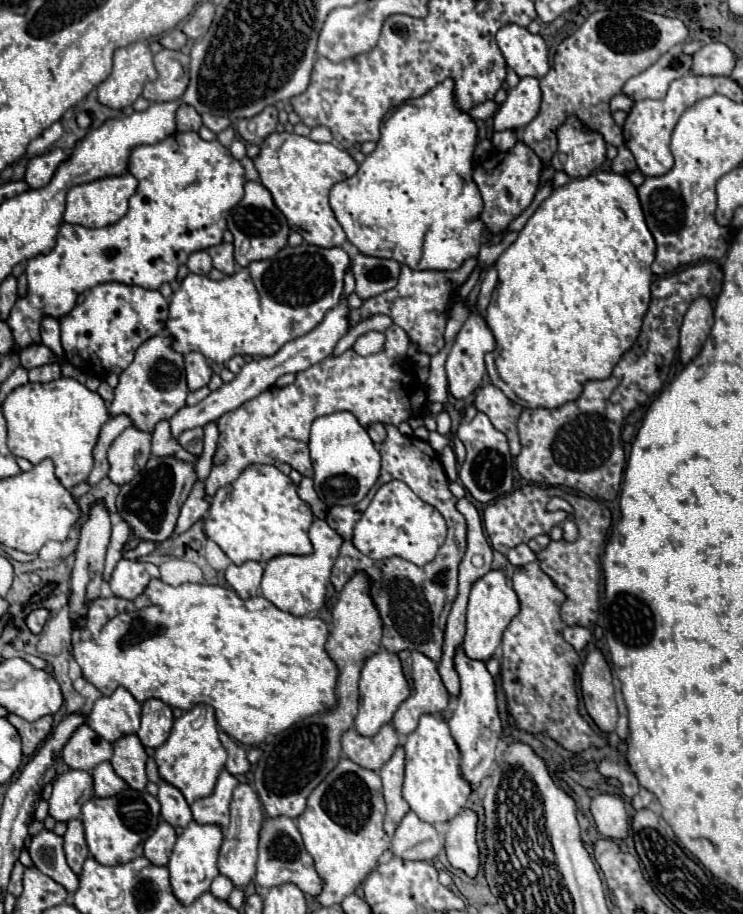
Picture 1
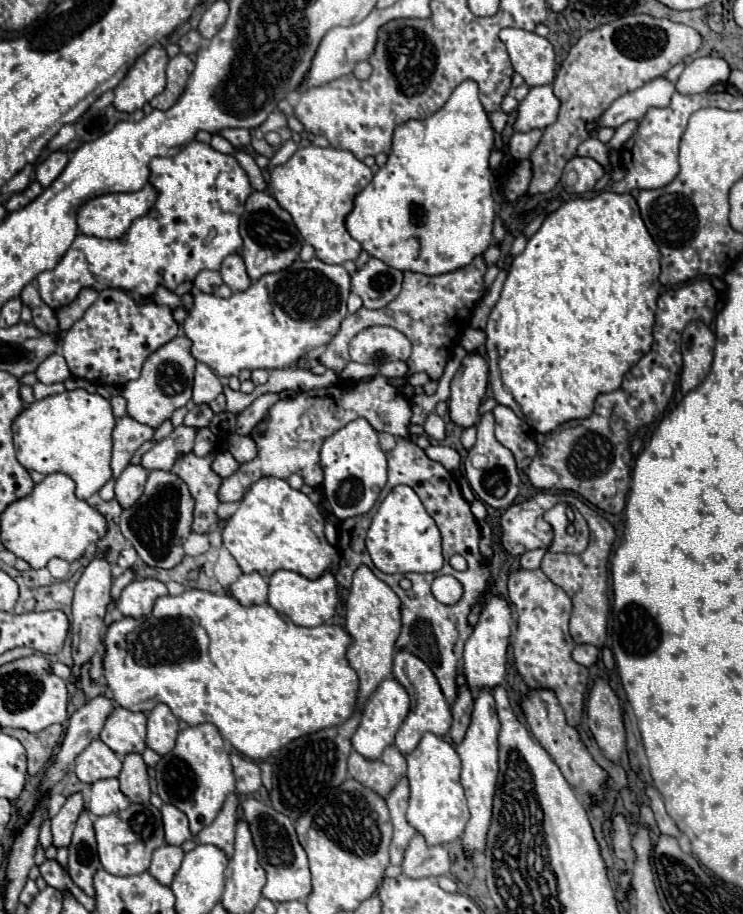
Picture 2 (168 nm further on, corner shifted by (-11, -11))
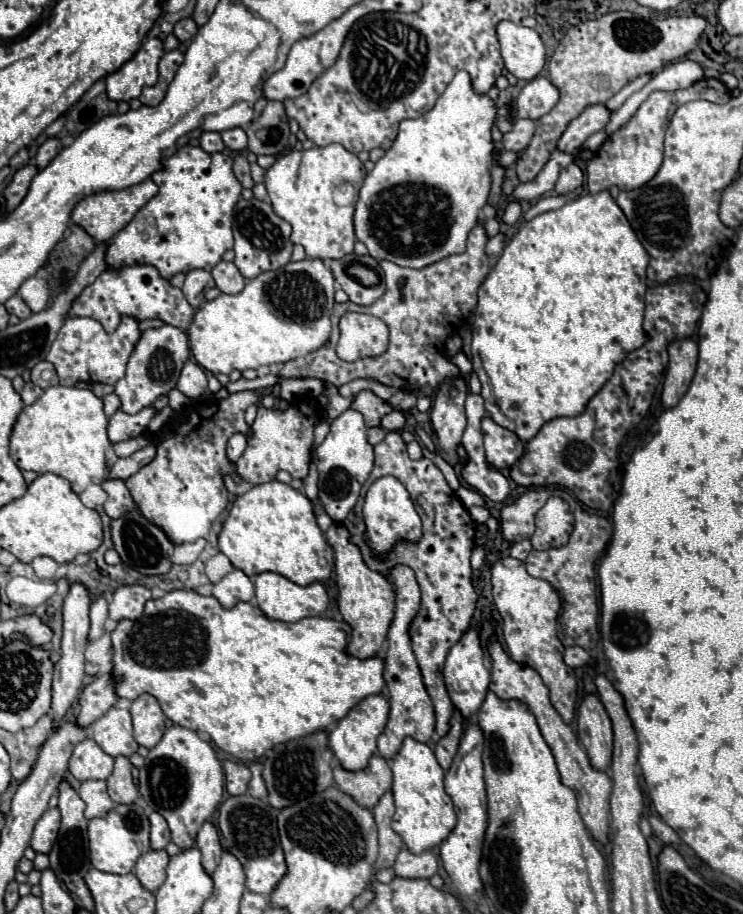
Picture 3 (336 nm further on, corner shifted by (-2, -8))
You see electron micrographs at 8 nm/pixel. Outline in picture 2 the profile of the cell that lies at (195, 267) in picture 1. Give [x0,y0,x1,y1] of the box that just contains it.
[193,270,223,294]

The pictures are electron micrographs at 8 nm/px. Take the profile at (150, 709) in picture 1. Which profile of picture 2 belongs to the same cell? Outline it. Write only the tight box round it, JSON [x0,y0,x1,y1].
[147,704,179,756]

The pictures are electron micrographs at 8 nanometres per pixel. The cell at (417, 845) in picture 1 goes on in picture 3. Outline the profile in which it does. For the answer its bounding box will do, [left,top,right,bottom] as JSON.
[394,847,438,879]

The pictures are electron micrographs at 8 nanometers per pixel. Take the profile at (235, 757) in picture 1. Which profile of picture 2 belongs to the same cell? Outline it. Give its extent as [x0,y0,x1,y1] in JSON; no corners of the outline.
[231,754,261,794]

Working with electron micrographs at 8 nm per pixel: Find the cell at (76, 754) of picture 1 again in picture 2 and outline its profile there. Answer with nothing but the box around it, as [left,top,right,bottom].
[75,740,121,784]

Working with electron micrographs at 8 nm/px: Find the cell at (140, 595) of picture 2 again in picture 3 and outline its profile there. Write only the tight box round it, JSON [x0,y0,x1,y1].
[108,585,152,619]

